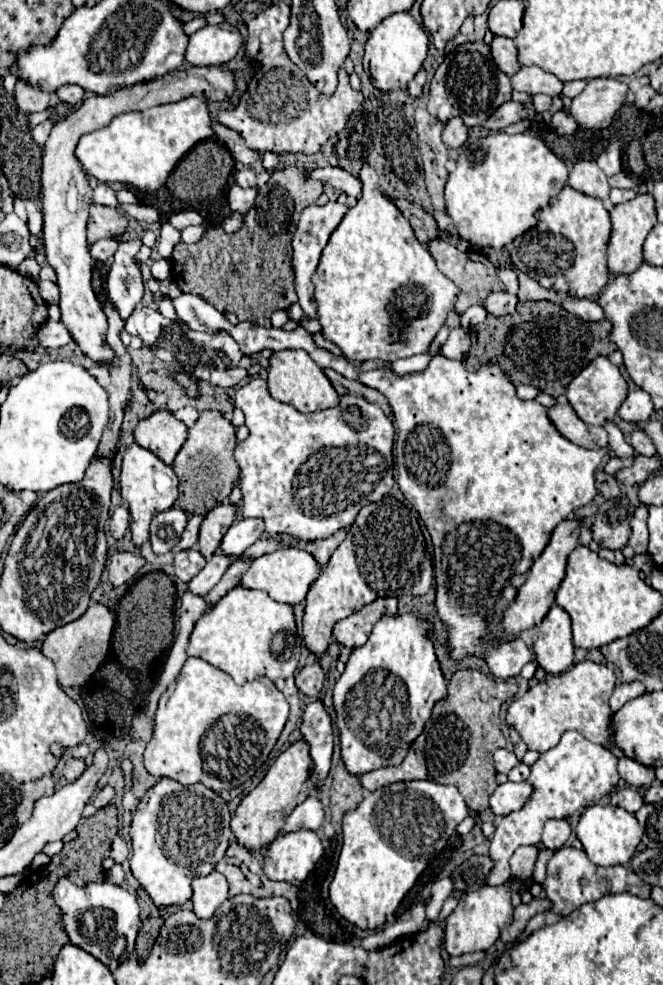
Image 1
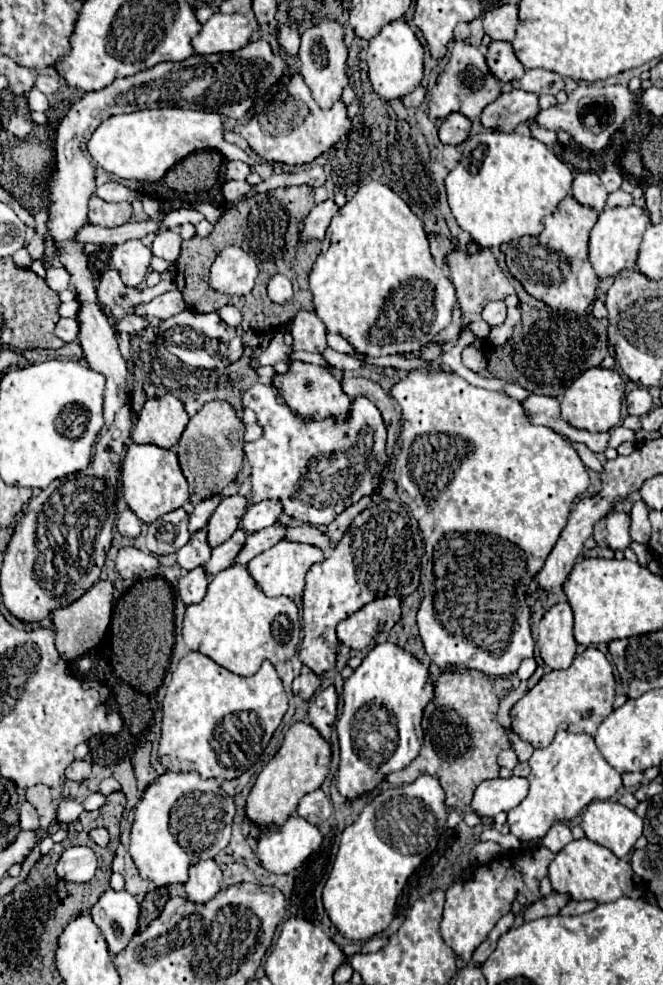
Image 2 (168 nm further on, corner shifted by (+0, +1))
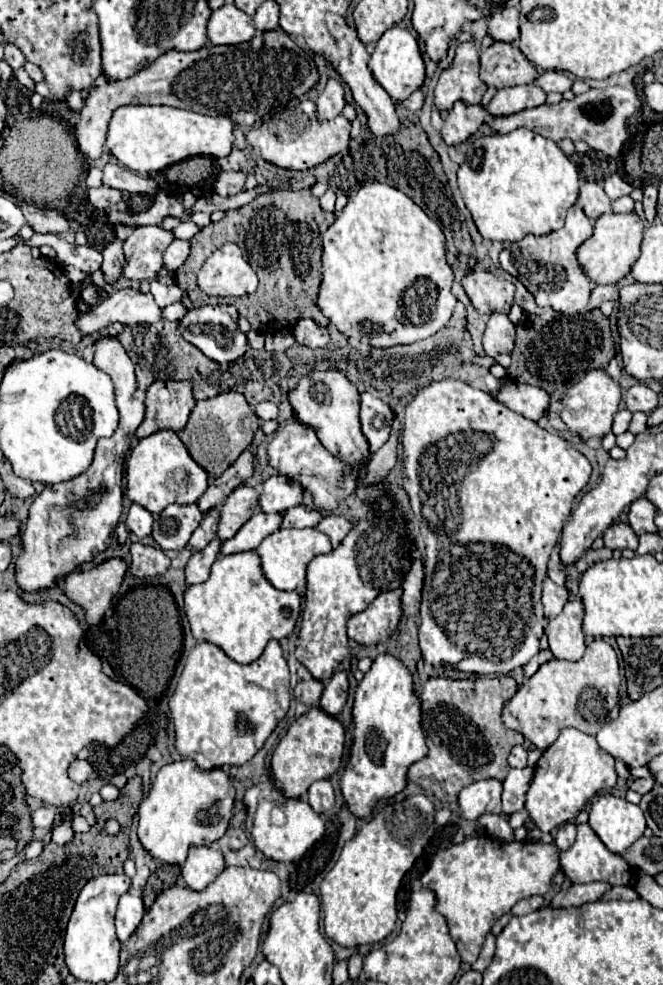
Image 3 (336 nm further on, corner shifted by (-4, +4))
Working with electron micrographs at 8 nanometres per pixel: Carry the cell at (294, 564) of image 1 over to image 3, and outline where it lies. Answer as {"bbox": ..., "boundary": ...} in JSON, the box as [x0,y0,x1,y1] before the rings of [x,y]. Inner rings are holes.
{"bbox":[256,529,332,595],"boundary":[[[278,529],[268,535],[256,553],[262,561],[262,573],[268,583],[280,591],[296,591],[298,595],[306,593],[306,567],[308,563],[322,553],[330,553],[332,545],[328,535],[320,533],[318,529]]]}

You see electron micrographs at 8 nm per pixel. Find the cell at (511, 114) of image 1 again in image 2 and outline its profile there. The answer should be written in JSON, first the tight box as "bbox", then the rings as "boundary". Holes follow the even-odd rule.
{"bbox":[480,88,538,132],"boundary":[[[520,88],[500,94],[494,102],[490,102],[480,116],[484,128],[498,132],[512,132],[518,124],[534,118],[538,114],[538,96],[528,94]]]}

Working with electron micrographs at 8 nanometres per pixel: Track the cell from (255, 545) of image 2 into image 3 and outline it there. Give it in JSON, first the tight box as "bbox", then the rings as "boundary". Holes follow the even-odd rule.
{"bbox":[282,505,322,529],"boundary":[[[298,505],[298,507],[288,509],[288,511],[282,515],[282,529],[294,529],[294,527],[298,527],[298,529],[302,529],[302,527],[316,527],[320,519],[322,519],[322,517],[320,517],[320,513],[318,513],[316,509],[310,511],[310,509]]]}

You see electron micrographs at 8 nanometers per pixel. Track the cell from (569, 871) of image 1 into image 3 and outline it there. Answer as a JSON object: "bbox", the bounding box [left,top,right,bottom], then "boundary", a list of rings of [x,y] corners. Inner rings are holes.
{"bbox":[560,823,636,887],"boundary":[[[588,823],[578,825],[578,837],[576,837],[574,845],[568,851],[560,853],[560,867],[572,883],[604,881],[614,887],[614,885],[632,885],[636,879],[634,869],[628,865],[628,861],[622,855],[608,851],[608,847],[604,847],[604,843],[600,843],[598,835],[592,831],[592,827]]]}

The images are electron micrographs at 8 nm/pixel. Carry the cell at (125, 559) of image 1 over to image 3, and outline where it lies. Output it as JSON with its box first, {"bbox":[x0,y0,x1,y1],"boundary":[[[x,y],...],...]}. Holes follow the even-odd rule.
{"bbox":[130,543,170,577],"boundary":[[[134,543],[130,547],[130,573],[134,577],[148,577],[148,575],[162,575],[170,567],[170,559],[158,547],[148,547],[142,543]]]}

